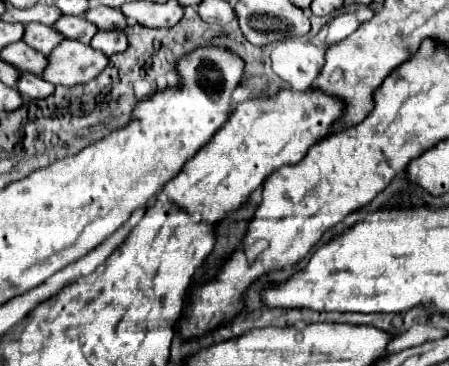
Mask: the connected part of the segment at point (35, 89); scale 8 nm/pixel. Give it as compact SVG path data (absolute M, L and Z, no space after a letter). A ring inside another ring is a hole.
M22 72L20 74L16 88L20 88L20 94L24 98L30 98L30 100L48 98L54 92L54 86L52 84L44 82L44 78L40 78L36 74L28 74L28 72Z

